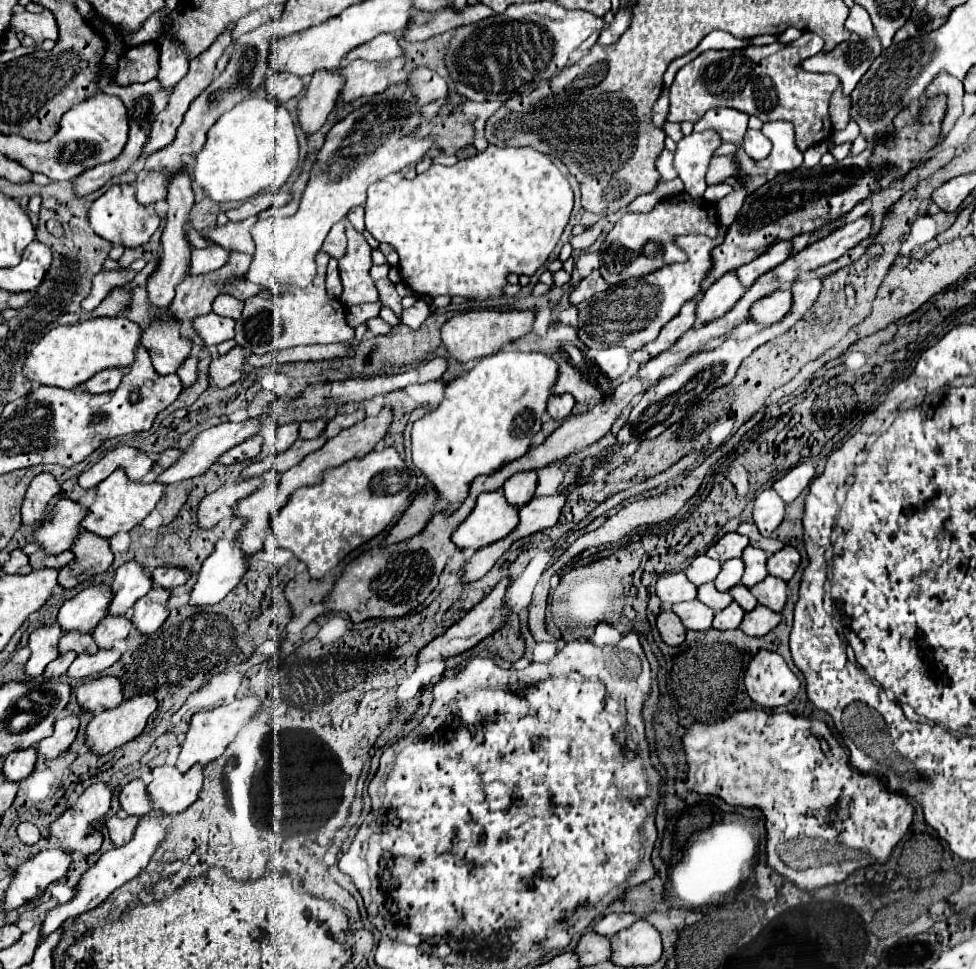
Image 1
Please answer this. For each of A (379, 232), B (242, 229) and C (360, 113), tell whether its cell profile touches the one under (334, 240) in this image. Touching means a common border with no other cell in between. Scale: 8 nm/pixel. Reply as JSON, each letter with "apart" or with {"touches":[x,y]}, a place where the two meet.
{"A":"apart","B":"apart","C":{"touches":[329,230]}}

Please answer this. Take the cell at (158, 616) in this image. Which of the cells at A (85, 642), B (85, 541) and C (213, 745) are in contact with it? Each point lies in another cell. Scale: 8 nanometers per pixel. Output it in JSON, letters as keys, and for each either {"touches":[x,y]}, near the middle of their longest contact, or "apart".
{"A":"apart","B":"apart","C":"apart"}

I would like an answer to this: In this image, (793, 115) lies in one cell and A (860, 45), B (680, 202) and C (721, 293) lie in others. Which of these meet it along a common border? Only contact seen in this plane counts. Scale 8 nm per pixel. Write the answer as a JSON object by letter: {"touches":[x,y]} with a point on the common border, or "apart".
{"A":{"touches":[819,72]},"B":"apart","C":"apart"}

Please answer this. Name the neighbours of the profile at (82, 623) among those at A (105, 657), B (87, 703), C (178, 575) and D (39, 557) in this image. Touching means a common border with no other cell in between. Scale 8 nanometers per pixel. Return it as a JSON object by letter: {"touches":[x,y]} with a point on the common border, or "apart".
{"A":"apart","B":"apart","C":"apart","D":"apart"}

